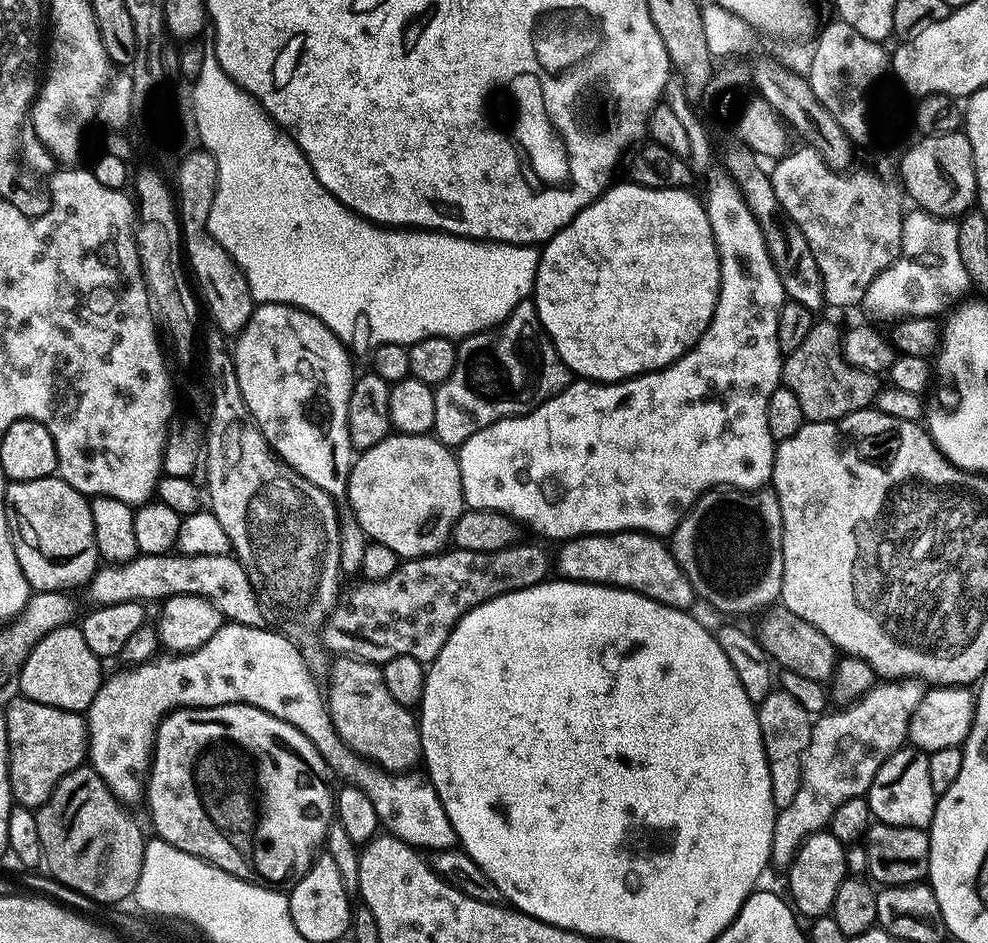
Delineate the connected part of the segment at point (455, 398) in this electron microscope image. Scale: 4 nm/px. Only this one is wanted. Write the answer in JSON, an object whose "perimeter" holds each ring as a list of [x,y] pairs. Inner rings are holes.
{"perimeter":[[[529,298],[518,302],[514,310],[495,330],[475,332],[459,341],[454,362],[454,374],[446,378],[436,388],[434,402],[434,435],[436,439],[456,450],[470,438],[470,434],[478,434],[486,426],[511,416],[524,416],[532,412],[551,396],[557,396],[570,382],[568,367],[562,362],[554,342],[546,334],[542,322],[538,318],[535,299]]]}

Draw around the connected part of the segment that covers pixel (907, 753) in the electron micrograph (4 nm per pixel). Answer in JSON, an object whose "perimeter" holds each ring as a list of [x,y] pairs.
{"perimeter":[[[903,746],[882,762],[874,782],[866,793],[868,809],[879,823],[890,826],[914,826],[929,829],[932,826],[937,796],[930,786],[928,753],[915,746]]]}

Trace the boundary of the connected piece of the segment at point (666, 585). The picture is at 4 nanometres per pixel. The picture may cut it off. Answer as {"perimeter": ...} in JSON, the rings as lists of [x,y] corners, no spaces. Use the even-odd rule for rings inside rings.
{"perimeter":[[[603,532],[597,536],[575,536],[573,540],[563,541],[564,548],[564,572],[563,579],[580,580],[584,584],[606,584],[609,588],[629,588],[631,592],[642,594],[646,598],[650,598],[654,602],[662,602],[662,606],[670,606],[671,608],[691,609],[692,603],[697,603],[698,597],[696,591],[692,589],[690,578],[686,578],[686,574],[682,570],[682,566],[678,566],[678,562],[674,558],[671,547],[663,539],[657,538],[647,532]]]}

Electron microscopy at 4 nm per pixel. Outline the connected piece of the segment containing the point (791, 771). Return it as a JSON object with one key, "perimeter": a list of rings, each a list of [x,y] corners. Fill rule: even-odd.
{"perimeter":[[[773,690],[766,694],[756,709],[756,717],[762,730],[762,742],[766,750],[766,762],[770,766],[770,786],[776,809],[790,806],[798,786],[802,782],[804,755],[810,746],[810,734],[814,723],[813,713],[807,712],[789,692]]]}

